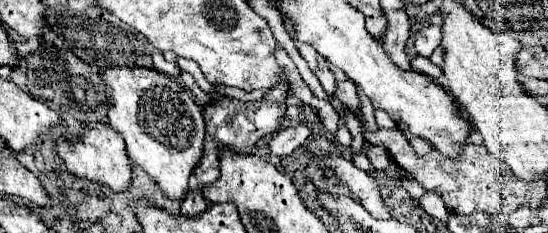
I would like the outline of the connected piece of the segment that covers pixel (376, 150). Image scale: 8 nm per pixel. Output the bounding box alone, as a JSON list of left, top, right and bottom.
[362,145,390,169]

